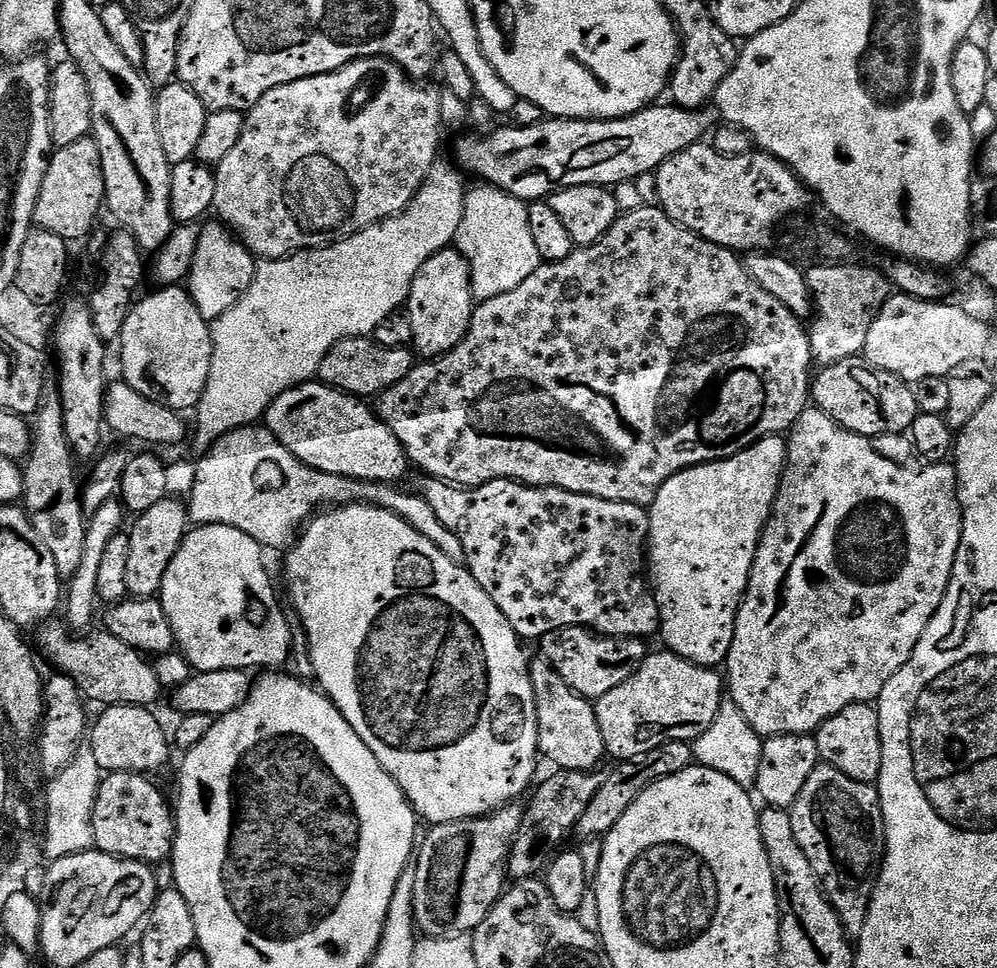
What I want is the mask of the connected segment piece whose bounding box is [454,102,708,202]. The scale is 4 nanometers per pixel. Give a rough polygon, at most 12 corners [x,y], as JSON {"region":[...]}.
{"region":[[696,110],[545,118],[464,136],[469,177],[540,202],[655,173],[705,139]]}

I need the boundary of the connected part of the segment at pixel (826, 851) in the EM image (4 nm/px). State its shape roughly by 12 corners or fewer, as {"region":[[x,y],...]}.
{"region":[[821,762],[790,811],[849,937],[884,865],[879,787]]}

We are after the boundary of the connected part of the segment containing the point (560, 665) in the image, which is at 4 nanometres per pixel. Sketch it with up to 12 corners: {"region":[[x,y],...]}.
{"region":[[559,628],[542,655],[593,702],[650,655],[639,636]]}

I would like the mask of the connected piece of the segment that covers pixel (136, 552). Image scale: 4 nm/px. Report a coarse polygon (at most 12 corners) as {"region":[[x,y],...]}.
{"region":[[183,499],[137,515],[126,586],[152,598],[190,531]]}

